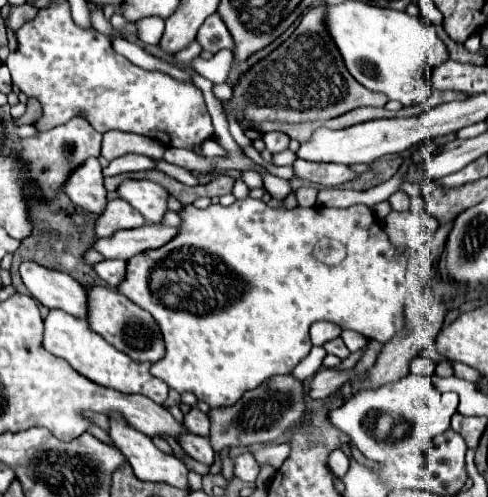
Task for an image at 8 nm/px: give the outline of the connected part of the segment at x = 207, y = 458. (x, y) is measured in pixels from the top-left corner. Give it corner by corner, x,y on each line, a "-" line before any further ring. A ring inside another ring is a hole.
187,433
179,439
179,445
197,461
201,461
203,465
213,465
215,463
215,453
209,445
207,437
199,437
193,433

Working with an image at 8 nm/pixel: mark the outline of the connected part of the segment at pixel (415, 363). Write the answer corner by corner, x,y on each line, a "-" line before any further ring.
417,355
417,357
411,361
409,371
415,373
415,375
427,375
427,377
433,377
433,373
435,373
435,361
429,361
429,359

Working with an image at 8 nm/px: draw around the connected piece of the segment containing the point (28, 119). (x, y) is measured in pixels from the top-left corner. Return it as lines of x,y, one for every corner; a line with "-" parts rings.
29,99
25,115
15,119
15,123
17,125
33,125
39,117
41,117
41,105
39,105
39,101
37,99

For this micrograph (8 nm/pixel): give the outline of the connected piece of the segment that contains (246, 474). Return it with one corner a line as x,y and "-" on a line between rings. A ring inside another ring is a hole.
243,453
235,459
235,477
241,481
255,481
259,475
259,465
251,453

